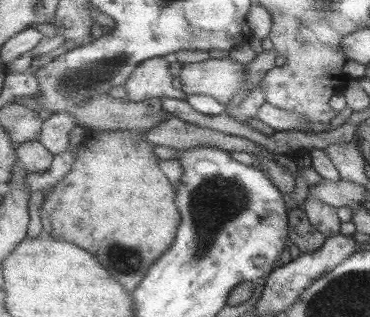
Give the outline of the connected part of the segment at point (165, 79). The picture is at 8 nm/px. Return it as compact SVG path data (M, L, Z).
M157 56L144 61L124 86L129 101L141 103L153 98L171 97L186 101L187 93L173 87L171 60Z

